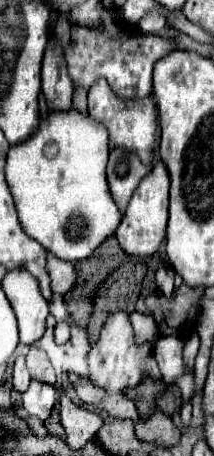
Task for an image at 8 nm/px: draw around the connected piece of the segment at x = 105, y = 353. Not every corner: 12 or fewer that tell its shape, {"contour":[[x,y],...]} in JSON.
{"contour":[[109,316],[91,348],[91,382],[107,392],[143,380],[149,346],[137,346],[129,316]]}

